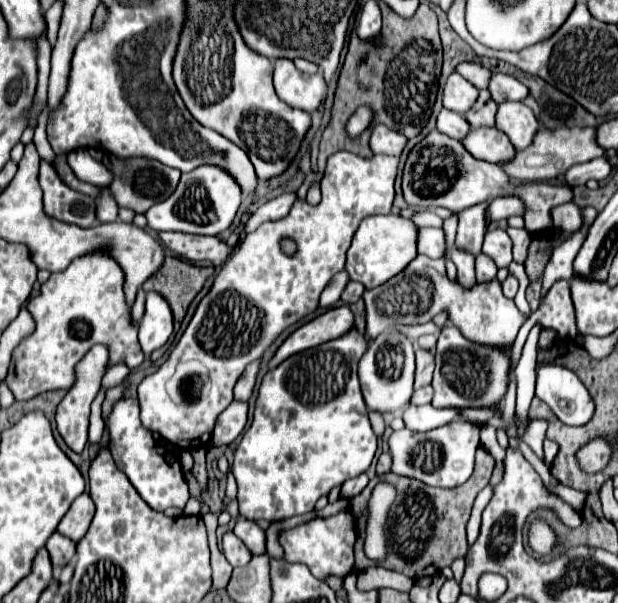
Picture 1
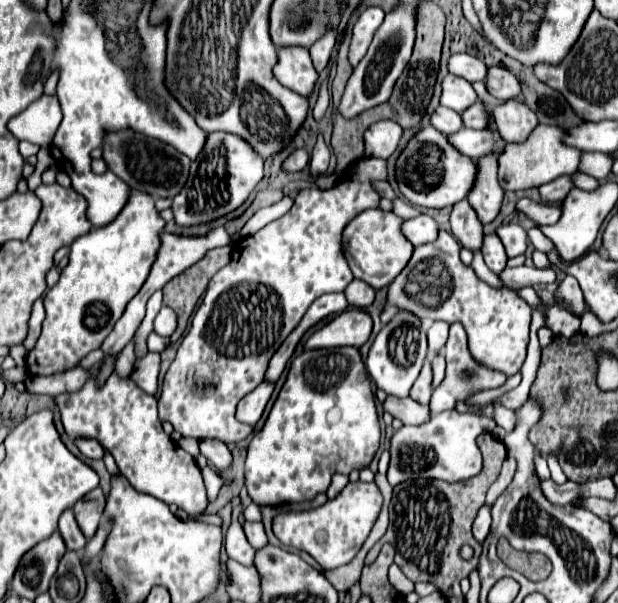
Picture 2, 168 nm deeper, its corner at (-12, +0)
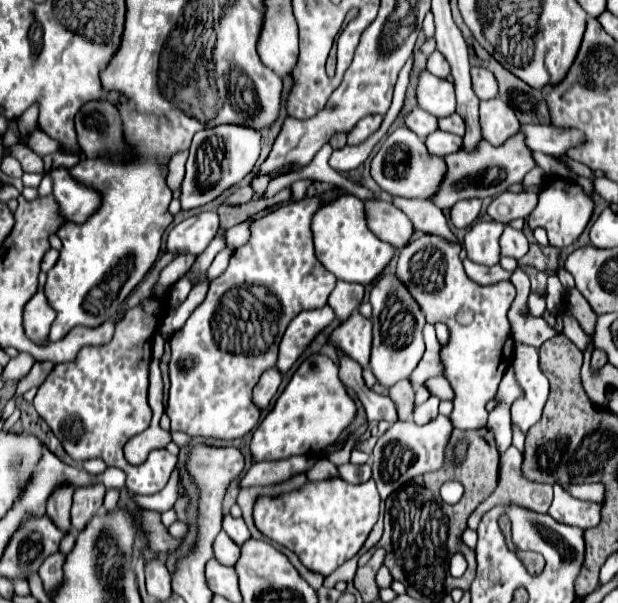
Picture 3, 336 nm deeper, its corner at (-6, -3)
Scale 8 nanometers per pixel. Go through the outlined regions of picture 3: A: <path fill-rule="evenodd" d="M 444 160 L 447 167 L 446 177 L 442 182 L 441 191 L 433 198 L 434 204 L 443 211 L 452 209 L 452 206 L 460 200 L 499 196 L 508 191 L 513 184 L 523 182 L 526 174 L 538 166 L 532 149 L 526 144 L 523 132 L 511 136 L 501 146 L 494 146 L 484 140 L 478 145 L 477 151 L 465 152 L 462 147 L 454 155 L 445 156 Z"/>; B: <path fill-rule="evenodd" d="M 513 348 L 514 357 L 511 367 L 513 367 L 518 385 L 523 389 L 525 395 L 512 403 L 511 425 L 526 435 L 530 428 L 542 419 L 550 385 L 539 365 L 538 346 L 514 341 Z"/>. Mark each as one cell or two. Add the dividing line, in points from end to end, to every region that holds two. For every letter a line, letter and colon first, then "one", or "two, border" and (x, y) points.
A: one
B: one

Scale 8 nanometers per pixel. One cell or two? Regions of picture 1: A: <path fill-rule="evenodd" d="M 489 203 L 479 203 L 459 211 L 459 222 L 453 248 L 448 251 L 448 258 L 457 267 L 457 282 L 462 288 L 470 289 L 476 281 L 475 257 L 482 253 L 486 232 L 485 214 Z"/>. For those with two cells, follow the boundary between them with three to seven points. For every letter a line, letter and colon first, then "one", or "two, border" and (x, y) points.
A: two, border (453, 248), (465, 249), (474, 258)

